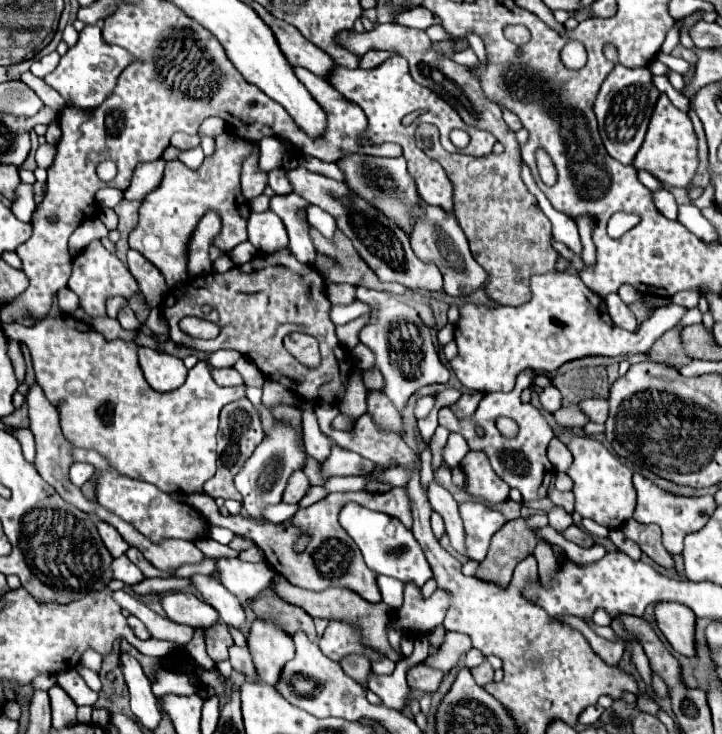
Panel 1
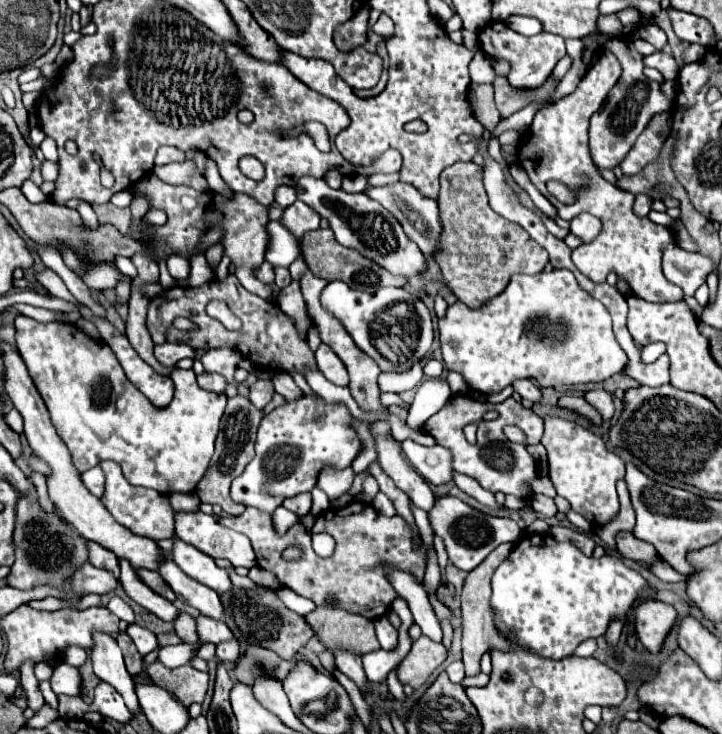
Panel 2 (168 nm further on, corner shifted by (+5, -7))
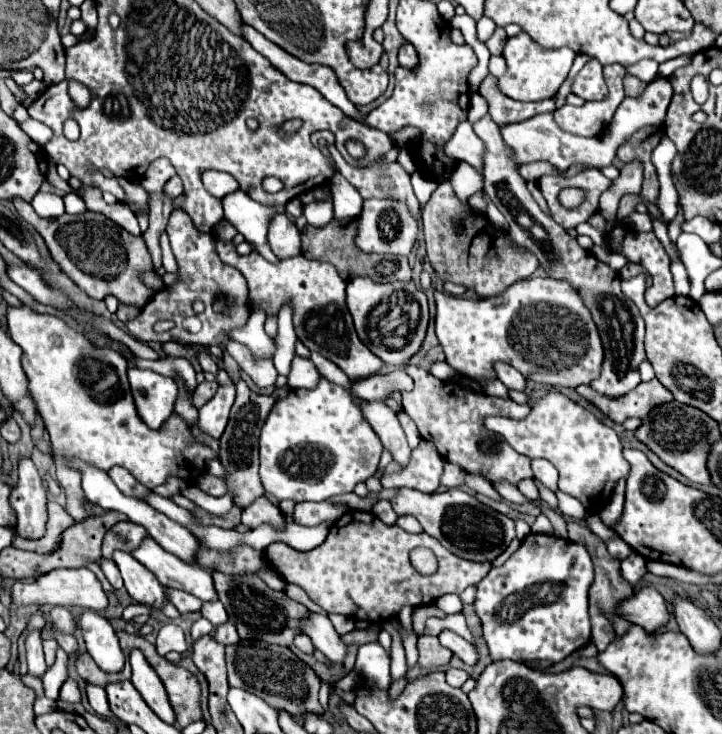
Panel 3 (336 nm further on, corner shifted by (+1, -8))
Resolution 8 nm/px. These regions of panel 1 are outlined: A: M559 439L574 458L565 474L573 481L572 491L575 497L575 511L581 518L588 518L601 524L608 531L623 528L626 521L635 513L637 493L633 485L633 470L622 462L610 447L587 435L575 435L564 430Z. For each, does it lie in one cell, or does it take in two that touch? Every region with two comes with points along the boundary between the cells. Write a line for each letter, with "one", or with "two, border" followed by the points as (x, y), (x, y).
A: one

